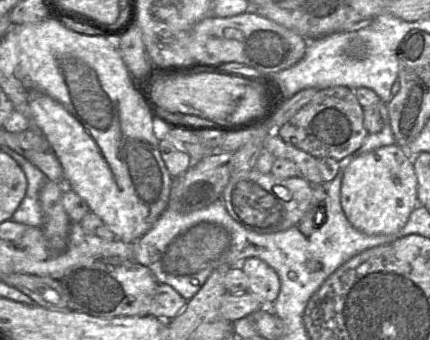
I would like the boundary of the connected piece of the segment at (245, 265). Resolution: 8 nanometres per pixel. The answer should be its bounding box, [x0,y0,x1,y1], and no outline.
[241,257,280,306]

